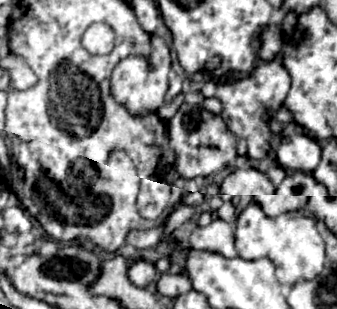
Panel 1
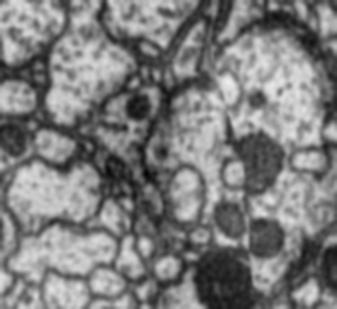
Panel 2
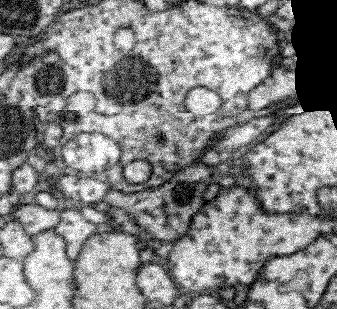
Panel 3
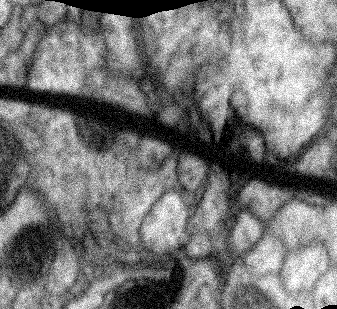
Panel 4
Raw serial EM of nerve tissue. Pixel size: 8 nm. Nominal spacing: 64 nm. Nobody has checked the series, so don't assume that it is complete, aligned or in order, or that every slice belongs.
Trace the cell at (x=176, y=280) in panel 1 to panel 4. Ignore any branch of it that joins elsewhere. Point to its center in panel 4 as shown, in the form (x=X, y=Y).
(x=246, y=231)

